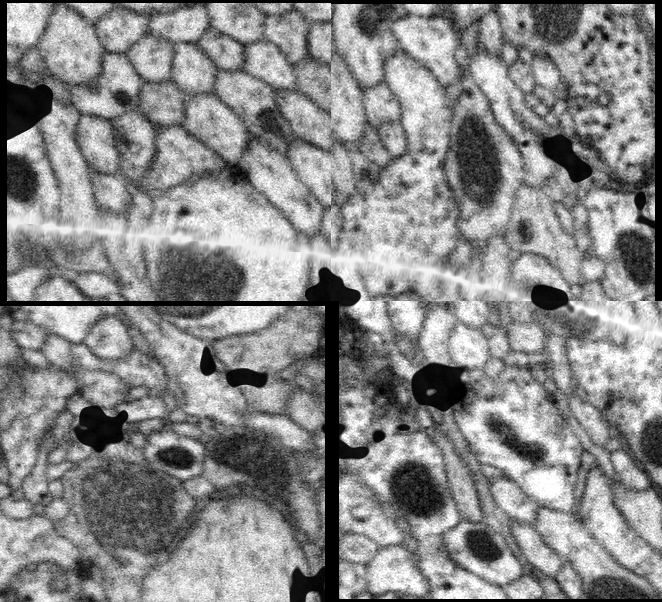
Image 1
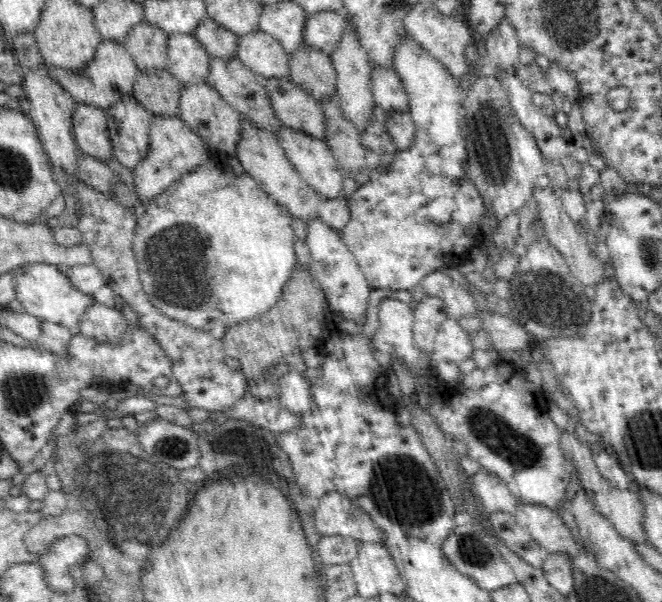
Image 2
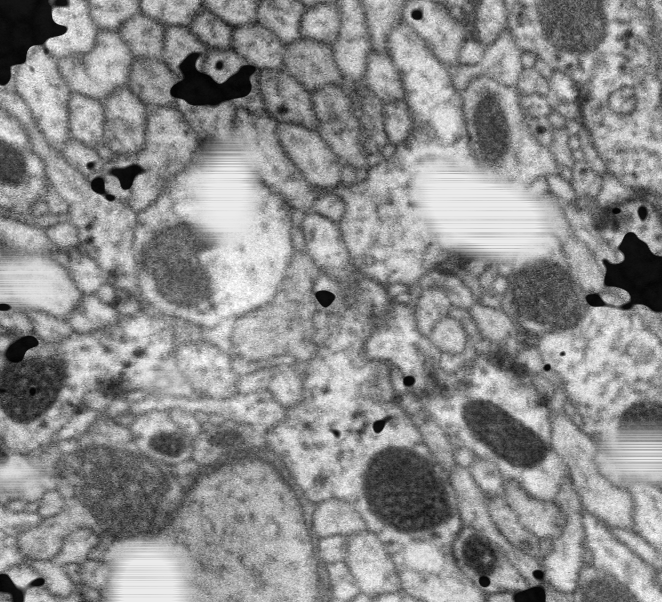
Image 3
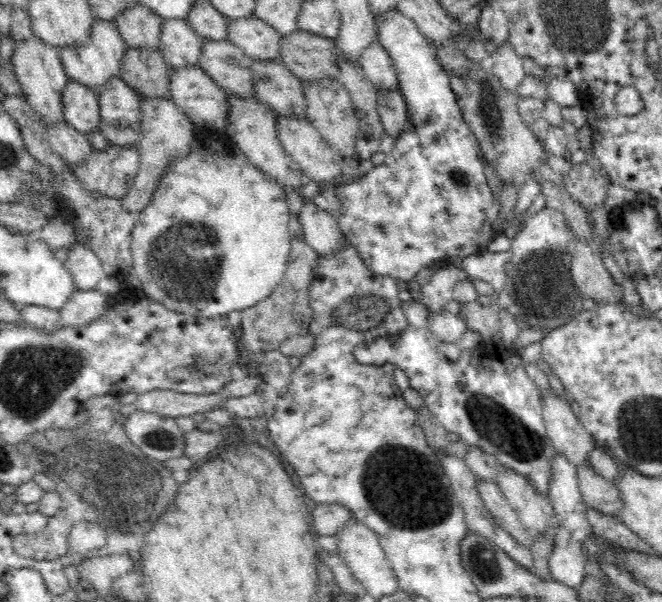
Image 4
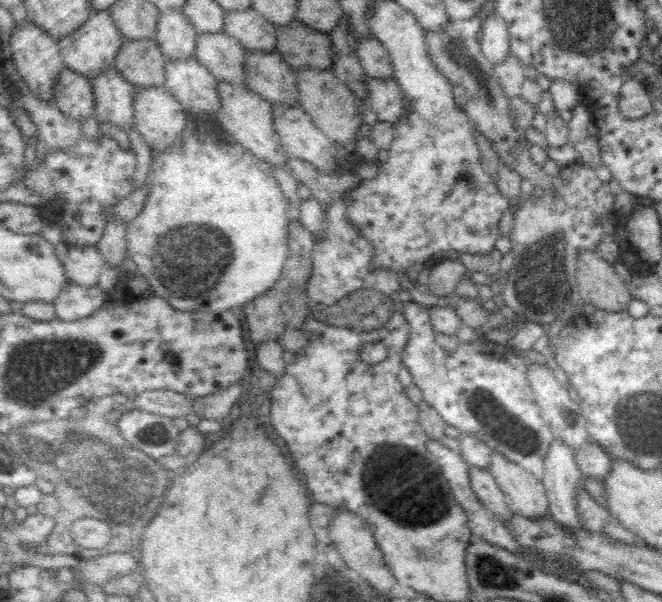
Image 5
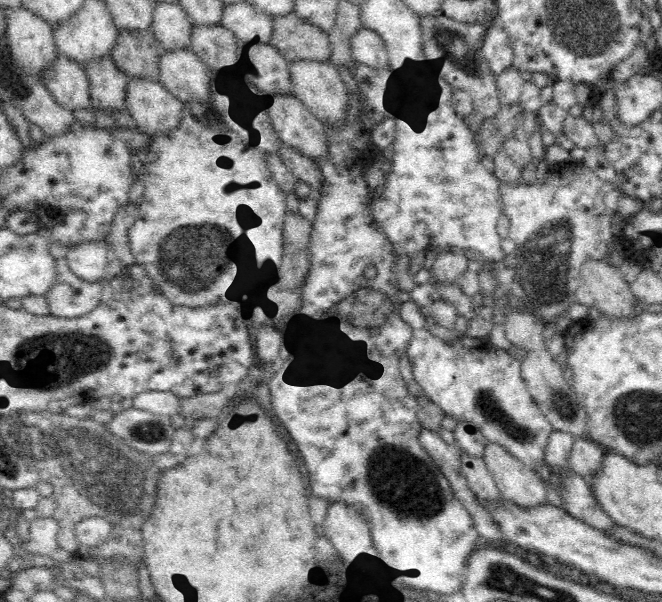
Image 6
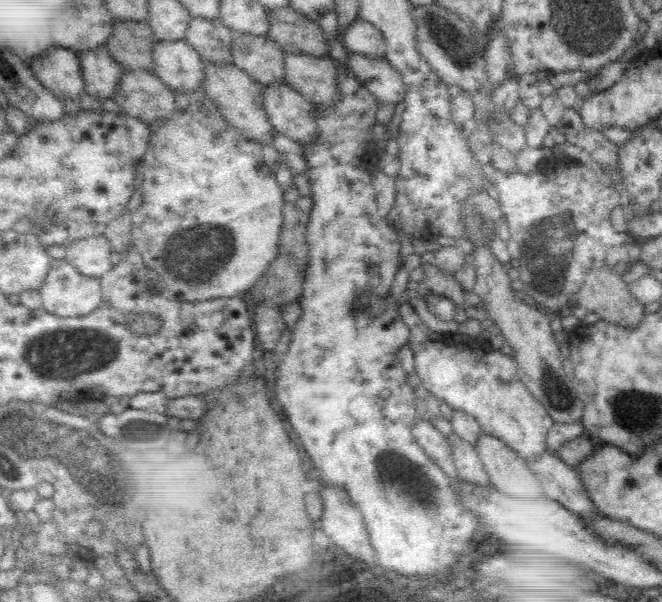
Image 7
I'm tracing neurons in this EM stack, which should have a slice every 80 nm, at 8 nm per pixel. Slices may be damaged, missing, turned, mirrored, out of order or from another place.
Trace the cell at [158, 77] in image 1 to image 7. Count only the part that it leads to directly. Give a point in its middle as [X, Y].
[128, 2]

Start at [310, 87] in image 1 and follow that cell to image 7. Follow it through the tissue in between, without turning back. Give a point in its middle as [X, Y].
[292, 33]

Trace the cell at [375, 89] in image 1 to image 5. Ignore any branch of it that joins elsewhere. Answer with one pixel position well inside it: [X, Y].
[375, 60]

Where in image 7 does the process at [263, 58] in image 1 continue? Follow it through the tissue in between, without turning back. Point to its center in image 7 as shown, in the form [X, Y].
[241, 12]

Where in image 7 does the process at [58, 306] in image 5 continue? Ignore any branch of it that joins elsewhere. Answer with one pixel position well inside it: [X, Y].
[66, 293]

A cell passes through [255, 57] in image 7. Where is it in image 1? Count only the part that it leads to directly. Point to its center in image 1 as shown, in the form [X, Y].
[309, 123]

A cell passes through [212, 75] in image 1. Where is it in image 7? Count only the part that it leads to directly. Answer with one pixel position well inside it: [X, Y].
[168, 19]

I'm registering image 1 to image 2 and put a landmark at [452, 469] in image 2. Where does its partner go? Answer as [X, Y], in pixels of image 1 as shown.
[465, 466]

